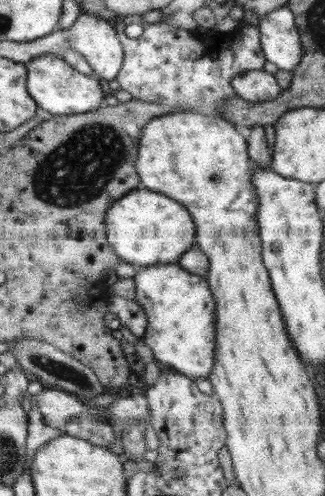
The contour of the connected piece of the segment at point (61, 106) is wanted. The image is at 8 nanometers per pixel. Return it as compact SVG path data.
M42 55L25 65L28 70L27 90L40 103L42 112L49 116L88 113L96 110L104 98L102 88L94 76L82 74L62 57Z

